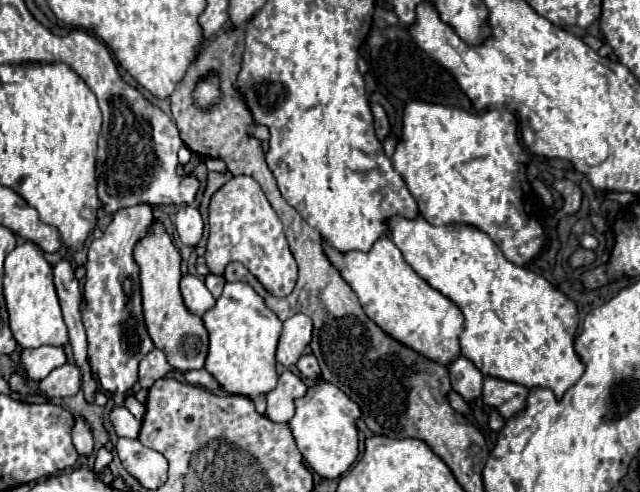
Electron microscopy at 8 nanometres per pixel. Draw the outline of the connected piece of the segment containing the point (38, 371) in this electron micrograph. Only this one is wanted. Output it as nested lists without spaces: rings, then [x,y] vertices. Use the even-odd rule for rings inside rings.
[[[42,345],[36,349],[24,349],[22,351],[22,363],[26,367],[26,375],[30,379],[44,379],[52,369],[66,363],[64,347],[54,345]]]

